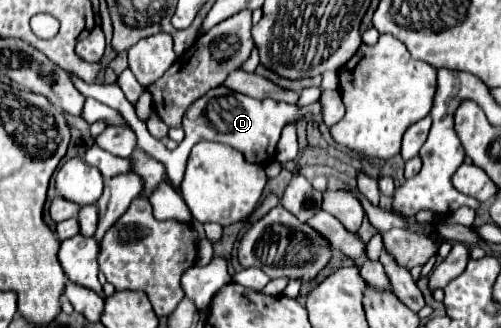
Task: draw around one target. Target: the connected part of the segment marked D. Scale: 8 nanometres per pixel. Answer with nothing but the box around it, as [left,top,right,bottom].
[68,71,320,187]

